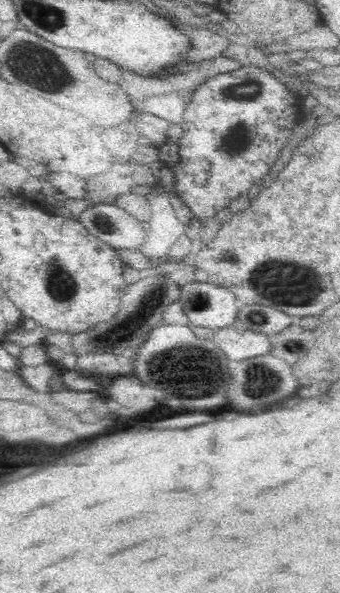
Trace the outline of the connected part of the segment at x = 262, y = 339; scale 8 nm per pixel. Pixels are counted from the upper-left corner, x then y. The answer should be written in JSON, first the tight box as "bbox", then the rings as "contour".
{"bbox":[213,324,272,364],"contour":[[[235,324],[231,327],[220,328],[213,336],[216,345],[222,348],[232,364],[245,358],[266,357],[263,354],[271,352],[271,338],[272,335],[266,332],[242,329]]]}

